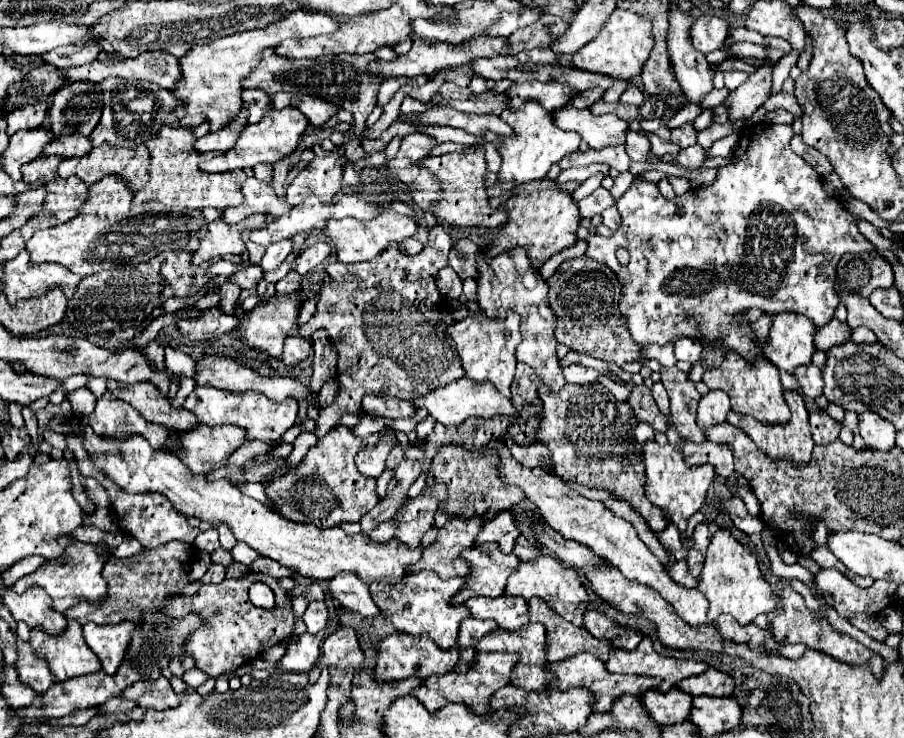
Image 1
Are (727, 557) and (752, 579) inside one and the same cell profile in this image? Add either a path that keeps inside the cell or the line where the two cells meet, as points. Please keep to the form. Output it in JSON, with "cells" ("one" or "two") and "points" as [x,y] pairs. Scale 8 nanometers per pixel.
{"cells":"one","points":[[747,579]]}

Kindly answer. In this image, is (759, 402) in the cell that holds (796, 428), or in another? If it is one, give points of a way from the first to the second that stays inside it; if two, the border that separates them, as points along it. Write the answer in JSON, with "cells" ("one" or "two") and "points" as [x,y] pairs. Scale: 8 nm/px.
{"cells":"two","points":[[744,415],[752,417],[757,420],[757,423],[762,423],[766,426],[787,424],[790,421],[791,412],[786,404],[785,396]]}

